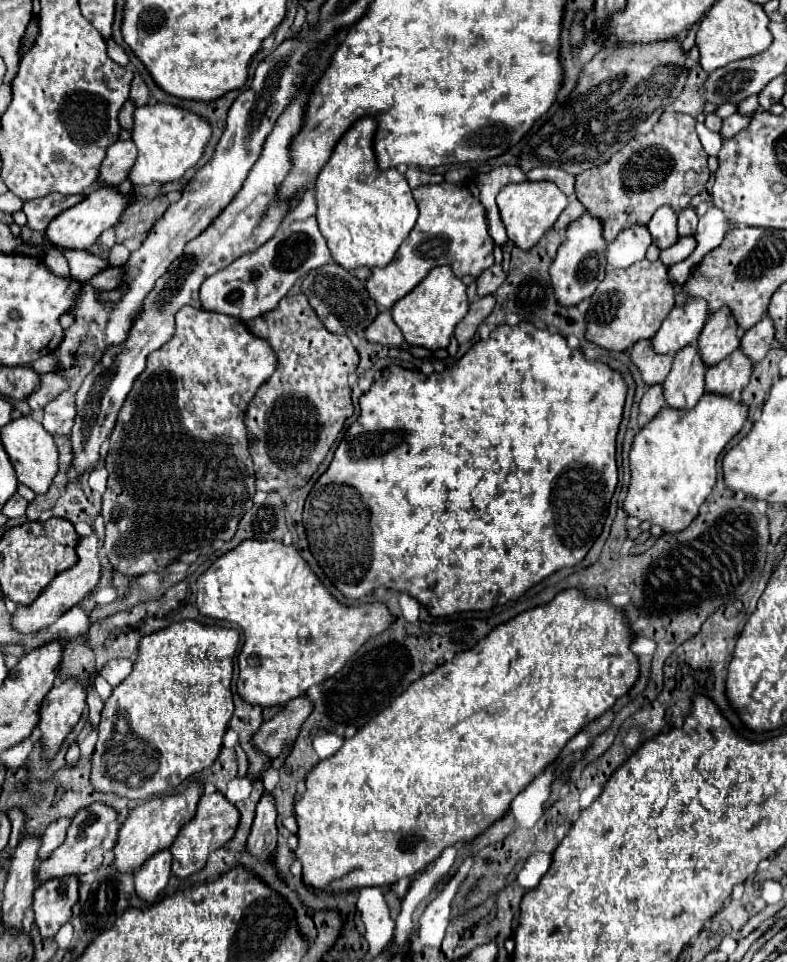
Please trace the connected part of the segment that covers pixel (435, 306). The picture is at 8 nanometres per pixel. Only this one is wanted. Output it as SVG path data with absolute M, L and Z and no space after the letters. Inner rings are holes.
M436 266L430 274L392 308L392 318L404 334L404 340L412 346L424 346L430 350L448 348L456 324L468 312L466 284L454 276L450 266Z

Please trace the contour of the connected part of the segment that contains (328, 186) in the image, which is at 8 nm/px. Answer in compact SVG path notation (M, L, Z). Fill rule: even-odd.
M372 116L356 120L334 146L330 160L316 180L316 204L320 232L328 242L332 258L346 270L358 266L386 266L402 240L418 220L418 206L404 174L396 168L380 170L374 154L378 122Z

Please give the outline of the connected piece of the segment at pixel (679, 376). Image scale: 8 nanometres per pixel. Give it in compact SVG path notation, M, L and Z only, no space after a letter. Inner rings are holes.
M696 342L678 350L674 356L674 366L664 380L666 406L682 410L694 408L706 390L704 374L706 366L700 358Z

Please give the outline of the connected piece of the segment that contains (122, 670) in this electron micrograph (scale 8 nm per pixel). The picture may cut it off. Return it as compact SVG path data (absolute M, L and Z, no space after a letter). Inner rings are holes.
M110 660L110 662L100 670L100 676L114 688L114 686L118 686L130 672L132 672L132 662L130 662L130 660Z

